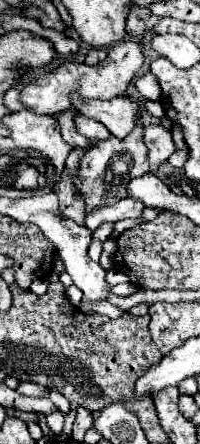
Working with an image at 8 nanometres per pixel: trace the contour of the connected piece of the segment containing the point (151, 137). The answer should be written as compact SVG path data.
M162 124L146 126L144 144L148 146L148 164L150 170L156 172L160 164L164 164L172 154L172 136Z

